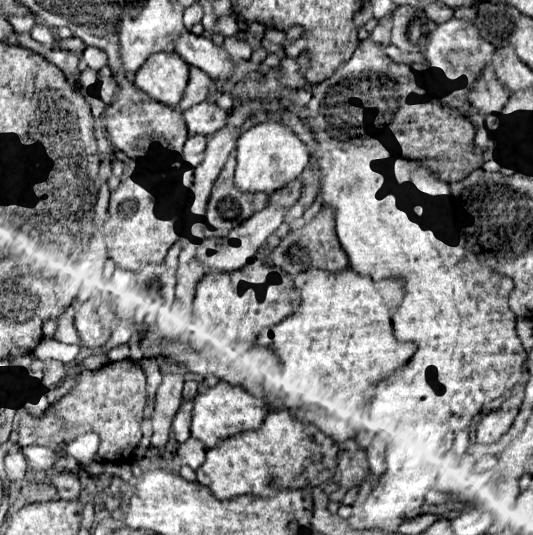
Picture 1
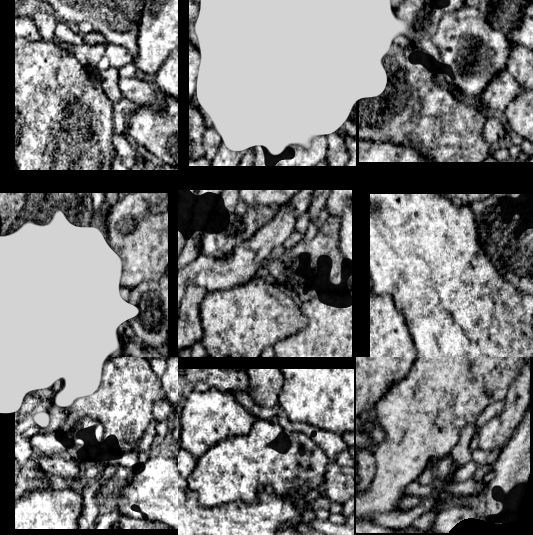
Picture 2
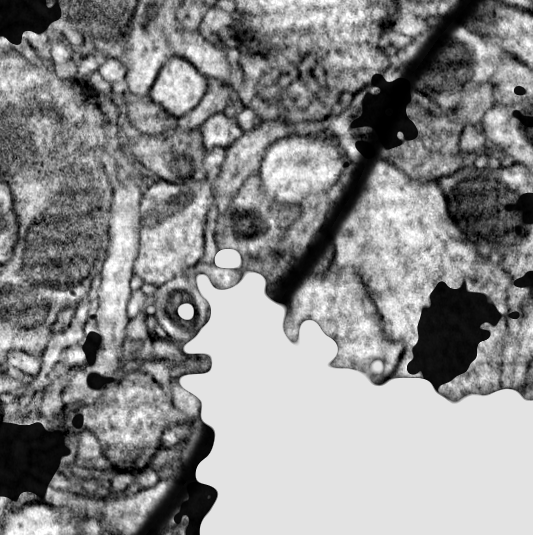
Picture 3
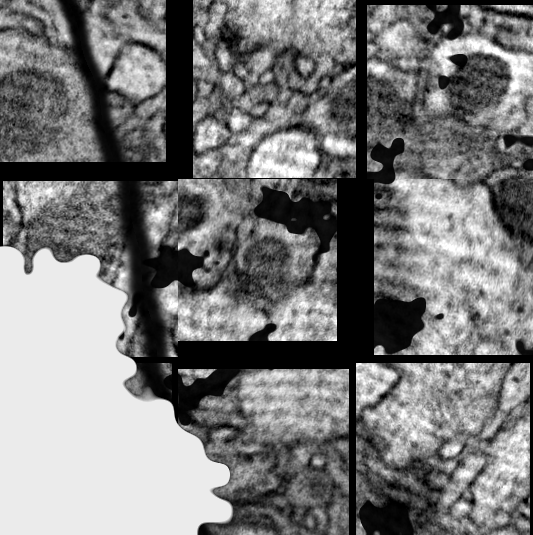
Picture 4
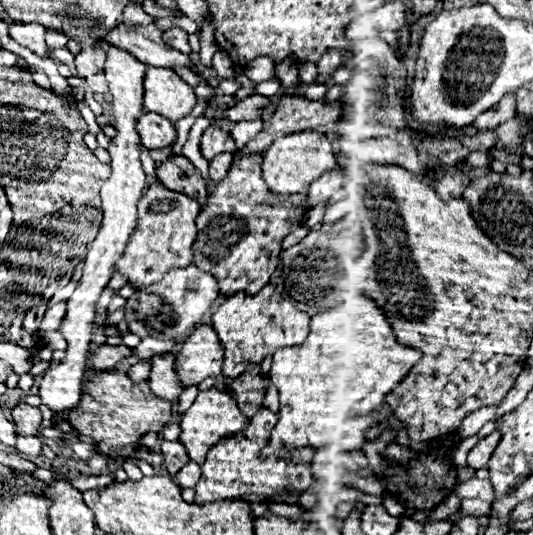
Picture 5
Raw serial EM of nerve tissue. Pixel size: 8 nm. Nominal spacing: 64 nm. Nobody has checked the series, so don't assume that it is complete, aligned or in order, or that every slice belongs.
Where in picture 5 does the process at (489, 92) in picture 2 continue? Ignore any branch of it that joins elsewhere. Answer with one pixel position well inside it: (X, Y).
(506, 110)

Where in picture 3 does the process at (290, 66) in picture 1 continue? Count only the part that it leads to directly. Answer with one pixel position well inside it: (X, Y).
(296, 97)

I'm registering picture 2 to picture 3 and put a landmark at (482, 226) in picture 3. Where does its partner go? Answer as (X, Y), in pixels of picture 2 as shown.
(511, 250)

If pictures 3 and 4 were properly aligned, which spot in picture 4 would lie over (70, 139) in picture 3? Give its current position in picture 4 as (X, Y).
(69, 110)

